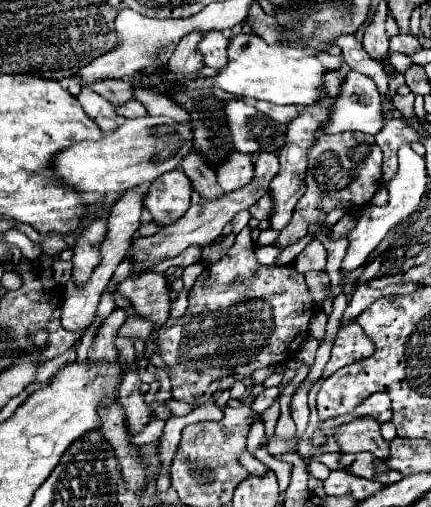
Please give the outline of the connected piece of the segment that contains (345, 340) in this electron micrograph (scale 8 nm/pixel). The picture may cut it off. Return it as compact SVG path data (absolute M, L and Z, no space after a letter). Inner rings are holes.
M350 322L348 326L342 326L338 330L338 336L332 346L332 356L324 368L322 380L332 376L338 368L344 368L356 360L368 358L374 352L374 344L370 338L364 334L358 322Z

